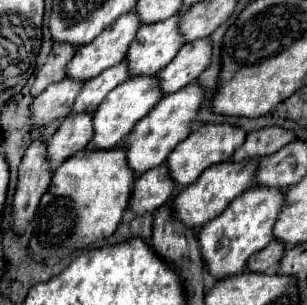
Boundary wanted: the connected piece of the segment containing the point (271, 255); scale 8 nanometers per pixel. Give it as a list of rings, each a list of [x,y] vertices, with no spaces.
[[[273,239],[265,249],[261,249],[261,253],[249,257],[247,267],[259,273],[273,273],[279,269],[279,261],[283,255],[285,255],[285,243],[281,243],[279,239]]]

